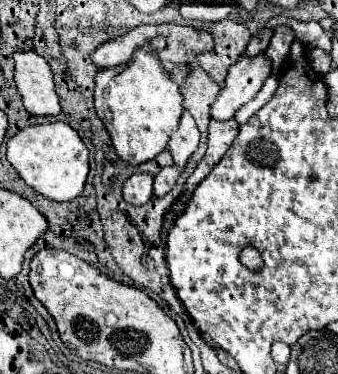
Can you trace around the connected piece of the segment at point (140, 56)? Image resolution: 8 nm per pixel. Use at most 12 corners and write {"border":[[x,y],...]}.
{"border":[[155,53],[95,77],[97,115],[129,165],[165,151],[185,109]]}

